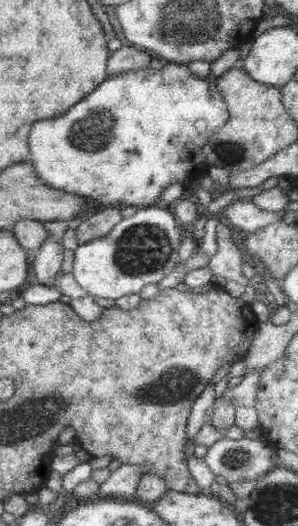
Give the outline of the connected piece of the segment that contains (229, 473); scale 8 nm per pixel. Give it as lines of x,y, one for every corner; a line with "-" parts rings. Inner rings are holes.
223,437
208,447
202,459
215,476
222,476
229,486
242,480
260,479
275,468
271,451
265,438

